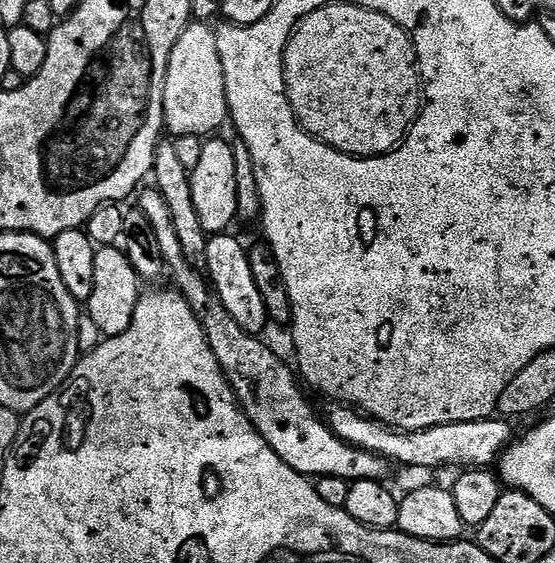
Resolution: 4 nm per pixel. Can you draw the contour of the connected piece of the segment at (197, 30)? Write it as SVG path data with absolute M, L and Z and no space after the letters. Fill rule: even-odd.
M193 21L175 41L163 89L165 131L170 136L212 136L229 119L229 102L223 77L223 61L219 57L217 32L205 21Z

